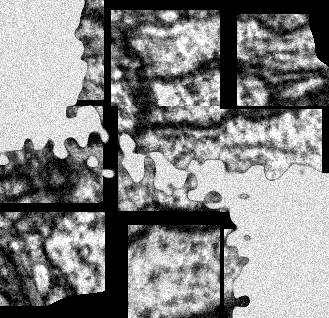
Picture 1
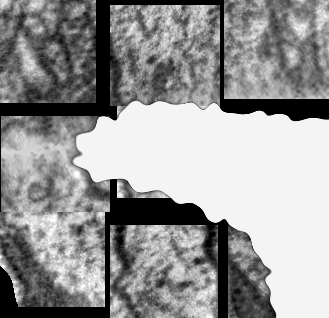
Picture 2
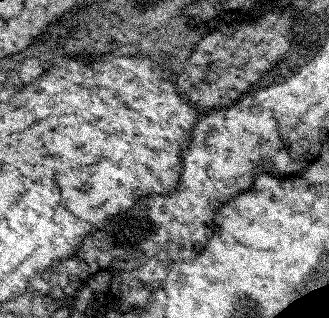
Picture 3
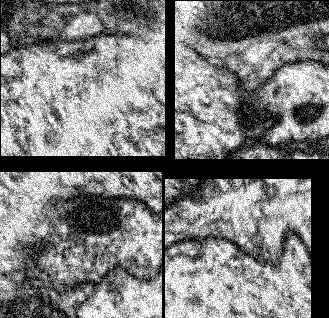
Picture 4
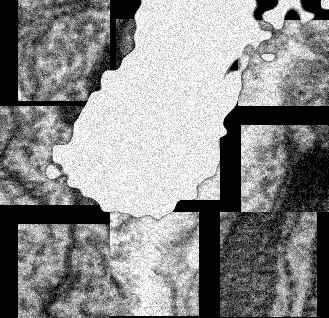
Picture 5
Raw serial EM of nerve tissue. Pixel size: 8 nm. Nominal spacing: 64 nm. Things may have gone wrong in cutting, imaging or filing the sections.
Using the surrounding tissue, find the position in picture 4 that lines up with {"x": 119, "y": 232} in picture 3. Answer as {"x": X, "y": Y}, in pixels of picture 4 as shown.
{"x": 91, "y": 214}

